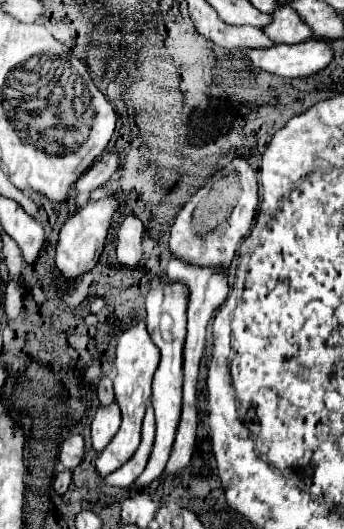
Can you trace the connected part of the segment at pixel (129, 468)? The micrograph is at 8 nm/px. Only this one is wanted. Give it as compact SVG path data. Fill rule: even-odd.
M149 409L149 413L143 419L141 445L137 447L137 451L133 453L133 457L125 465L121 465L119 469L115 469L113 473L109 473L105 477L105 483L107 485L111 485L111 487L129 487L139 477L141 467L149 459L149 453L151 453L151 447L153 447L153 439L155 439L153 427L155 427L155 417L151 415L151 409Z

